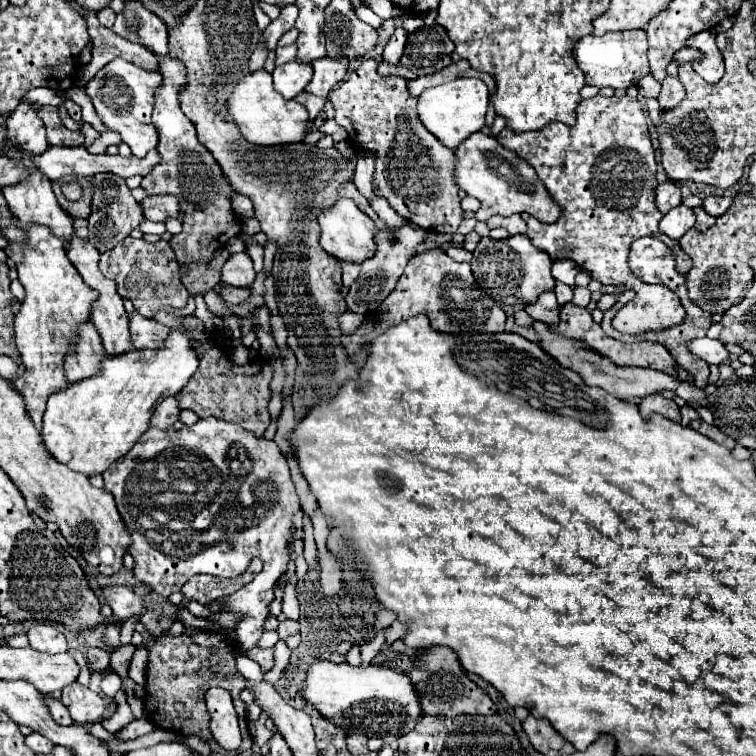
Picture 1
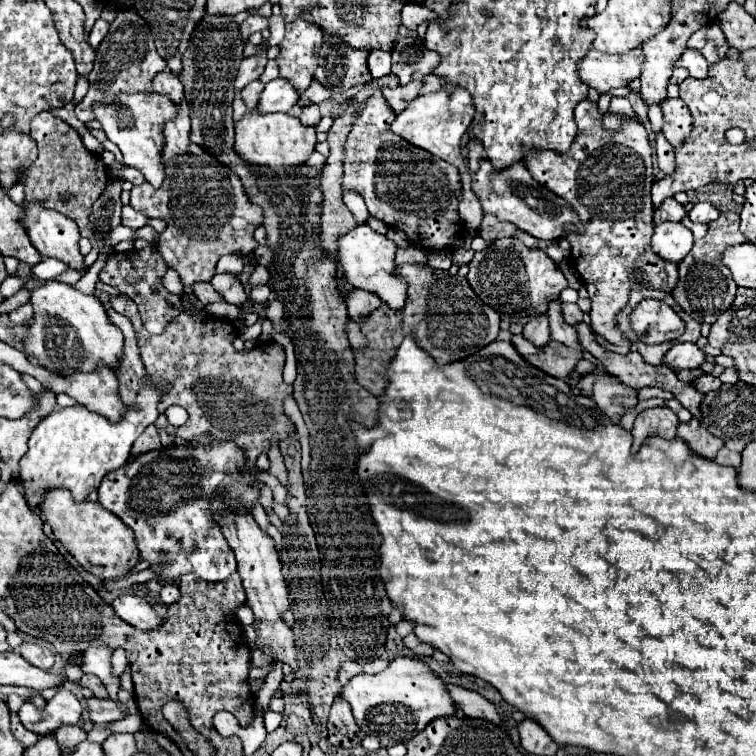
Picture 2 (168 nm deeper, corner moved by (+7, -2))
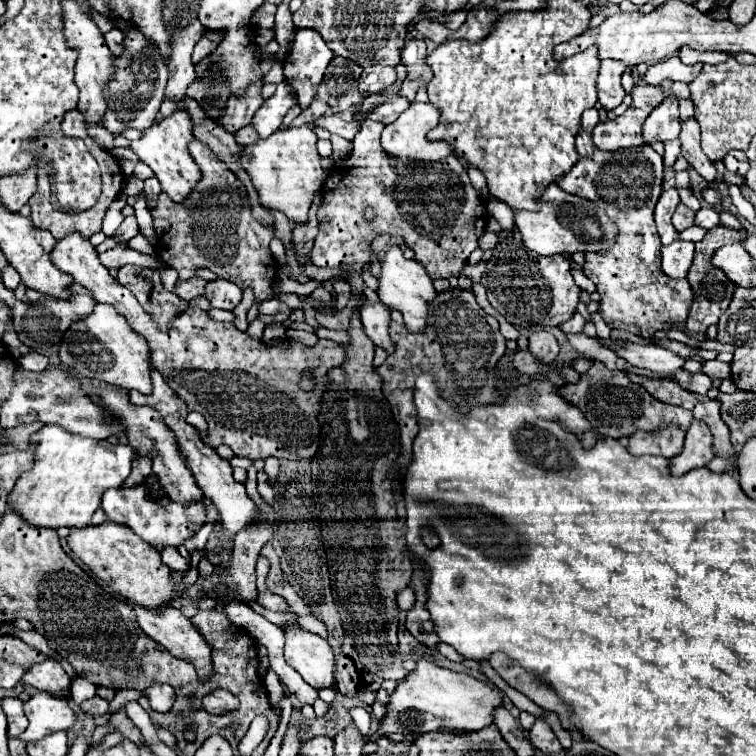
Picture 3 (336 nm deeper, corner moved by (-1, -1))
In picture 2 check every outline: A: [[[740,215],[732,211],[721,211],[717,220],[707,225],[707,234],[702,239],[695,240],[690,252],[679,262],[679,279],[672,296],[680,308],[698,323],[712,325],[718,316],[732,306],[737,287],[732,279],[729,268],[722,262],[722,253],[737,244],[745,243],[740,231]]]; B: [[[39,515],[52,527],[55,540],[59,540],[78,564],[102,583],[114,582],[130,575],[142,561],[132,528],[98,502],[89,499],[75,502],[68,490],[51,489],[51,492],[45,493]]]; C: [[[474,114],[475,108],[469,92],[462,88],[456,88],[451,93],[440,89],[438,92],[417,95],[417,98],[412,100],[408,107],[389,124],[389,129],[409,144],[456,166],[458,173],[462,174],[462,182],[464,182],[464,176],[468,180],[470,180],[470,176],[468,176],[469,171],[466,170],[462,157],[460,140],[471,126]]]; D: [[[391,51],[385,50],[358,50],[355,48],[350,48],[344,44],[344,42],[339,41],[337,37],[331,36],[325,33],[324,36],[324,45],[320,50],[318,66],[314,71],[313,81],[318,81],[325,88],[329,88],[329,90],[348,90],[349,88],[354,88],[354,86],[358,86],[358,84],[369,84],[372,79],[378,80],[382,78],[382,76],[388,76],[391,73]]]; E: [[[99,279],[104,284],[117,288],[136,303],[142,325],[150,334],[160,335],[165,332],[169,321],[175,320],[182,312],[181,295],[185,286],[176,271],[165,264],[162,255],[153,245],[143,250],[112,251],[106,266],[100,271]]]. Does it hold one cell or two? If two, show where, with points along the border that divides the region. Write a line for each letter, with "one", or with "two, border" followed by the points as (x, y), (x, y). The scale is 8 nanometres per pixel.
A: one
B: one
C: one
D: two, border (369, 51), (366, 58), (366, 67), (372, 78)
E: two, border (168, 267), (161, 275), (161, 282), (170, 291), (180, 295)

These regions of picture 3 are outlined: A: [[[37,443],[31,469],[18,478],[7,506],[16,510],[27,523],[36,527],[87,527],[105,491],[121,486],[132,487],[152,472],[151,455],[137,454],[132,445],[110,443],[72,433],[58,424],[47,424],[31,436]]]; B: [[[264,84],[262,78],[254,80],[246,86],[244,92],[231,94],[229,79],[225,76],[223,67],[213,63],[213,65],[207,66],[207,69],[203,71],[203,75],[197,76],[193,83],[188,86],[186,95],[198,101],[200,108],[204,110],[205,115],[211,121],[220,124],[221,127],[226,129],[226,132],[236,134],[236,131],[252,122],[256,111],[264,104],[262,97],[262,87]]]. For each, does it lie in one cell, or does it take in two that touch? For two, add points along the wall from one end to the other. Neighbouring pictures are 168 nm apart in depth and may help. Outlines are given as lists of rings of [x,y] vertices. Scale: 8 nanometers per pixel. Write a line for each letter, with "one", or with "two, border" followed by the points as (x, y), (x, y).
A: two, border (137, 454), (132, 459), (130, 471), (123, 481), (123, 485)
B: two, border (231, 94), (219, 116), (219, 123)

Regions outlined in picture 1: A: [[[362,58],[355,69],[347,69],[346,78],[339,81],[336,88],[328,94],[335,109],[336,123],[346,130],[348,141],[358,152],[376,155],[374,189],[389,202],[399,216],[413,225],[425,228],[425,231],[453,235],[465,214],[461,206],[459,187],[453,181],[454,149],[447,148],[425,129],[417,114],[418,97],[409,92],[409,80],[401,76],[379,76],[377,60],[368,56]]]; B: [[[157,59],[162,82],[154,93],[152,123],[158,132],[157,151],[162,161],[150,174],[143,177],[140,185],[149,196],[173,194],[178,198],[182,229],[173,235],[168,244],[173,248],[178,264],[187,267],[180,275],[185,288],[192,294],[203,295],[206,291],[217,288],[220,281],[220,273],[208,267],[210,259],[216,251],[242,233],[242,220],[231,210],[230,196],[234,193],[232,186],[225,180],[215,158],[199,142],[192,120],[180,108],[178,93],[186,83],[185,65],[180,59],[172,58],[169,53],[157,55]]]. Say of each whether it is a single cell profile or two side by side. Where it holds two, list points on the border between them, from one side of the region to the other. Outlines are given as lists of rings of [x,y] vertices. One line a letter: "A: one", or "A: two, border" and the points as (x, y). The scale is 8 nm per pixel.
A: one
B: one

